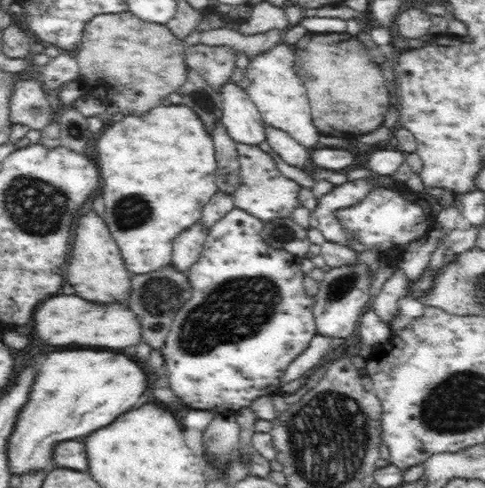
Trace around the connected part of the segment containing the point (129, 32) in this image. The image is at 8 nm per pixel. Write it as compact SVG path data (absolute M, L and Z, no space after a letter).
M129 11L118 14L100 14L87 22L83 31L83 40L74 53L78 61L79 71L84 78L84 92L104 102L116 102L118 108L128 117L128 112L136 117L144 117L149 111L156 109L160 98L179 90L184 82L186 69L185 49L187 45L174 36L166 25L143 21Z

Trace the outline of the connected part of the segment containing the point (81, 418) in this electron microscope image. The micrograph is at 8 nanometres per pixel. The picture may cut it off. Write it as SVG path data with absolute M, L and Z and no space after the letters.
M70 348L50 352L42 363L36 366L26 406L19 411L14 430L7 439L8 470L28 472L30 468L44 468L50 462L50 454L55 452L58 443L88 437L94 430L108 426L120 414L128 412L134 404L138 404L138 396L146 390L146 382L150 378L136 361L132 351L98 352L92 348Z

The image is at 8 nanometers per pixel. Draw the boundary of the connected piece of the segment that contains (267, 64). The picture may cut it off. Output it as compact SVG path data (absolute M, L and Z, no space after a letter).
M281 42L279 45L270 45L270 50L255 54L249 58L242 83L245 91L250 95L251 101L258 108L263 121L271 128L283 130L310 149L320 146L318 137L322 134L313 125L313 116L307 90L295 68L293 46Z

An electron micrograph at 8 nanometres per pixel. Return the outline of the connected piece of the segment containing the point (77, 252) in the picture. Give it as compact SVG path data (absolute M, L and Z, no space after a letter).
M88 205L88 212L78 218L78 226L74 230L74 246L68 266L66 266L66 280L74 287L76 295L83 300L95 302L95 304L119 304L128 305L128 296L132 290L130 279L128 279L127 268L121 257L117 242L110 234L103 215Z

